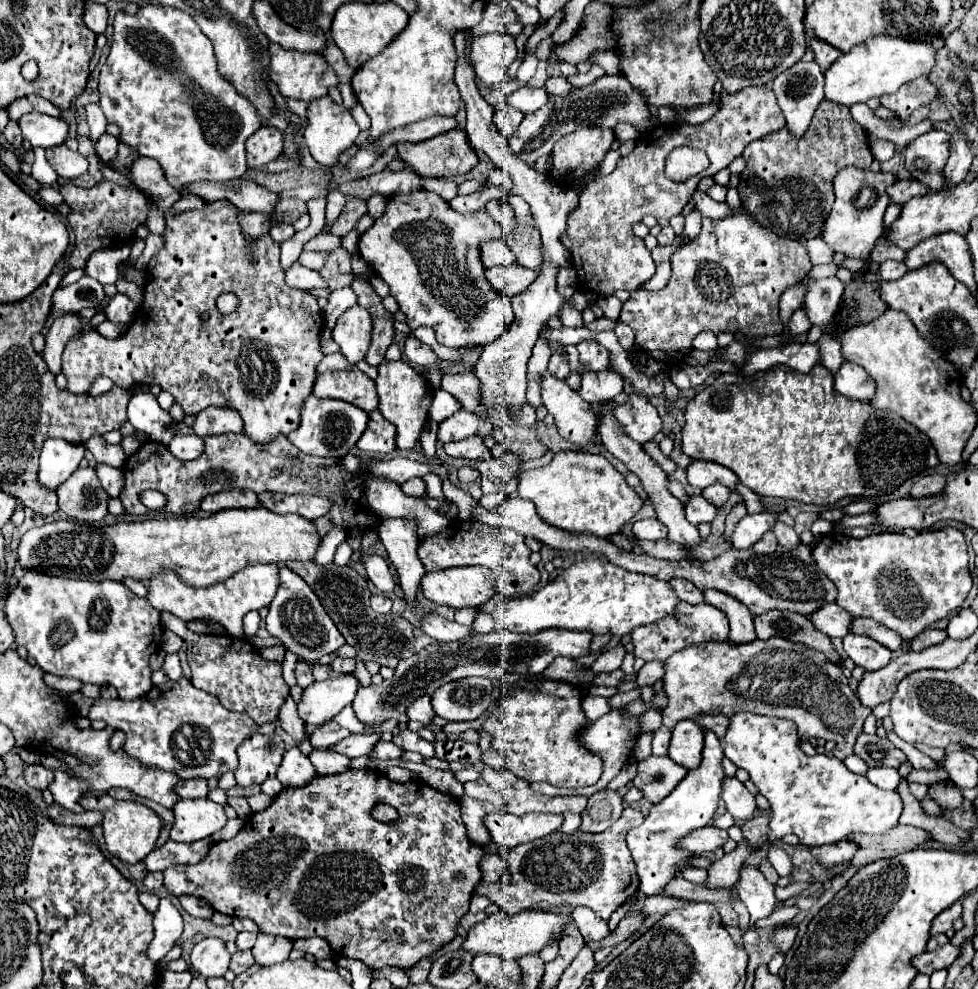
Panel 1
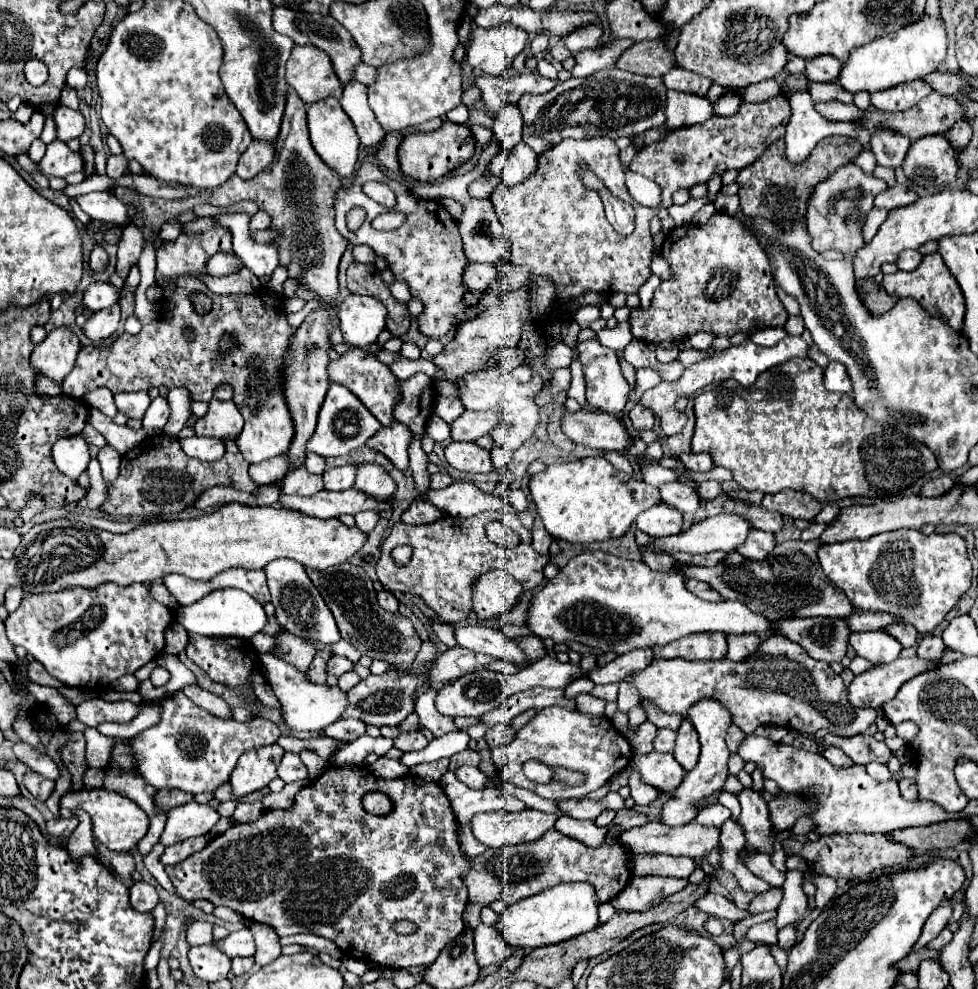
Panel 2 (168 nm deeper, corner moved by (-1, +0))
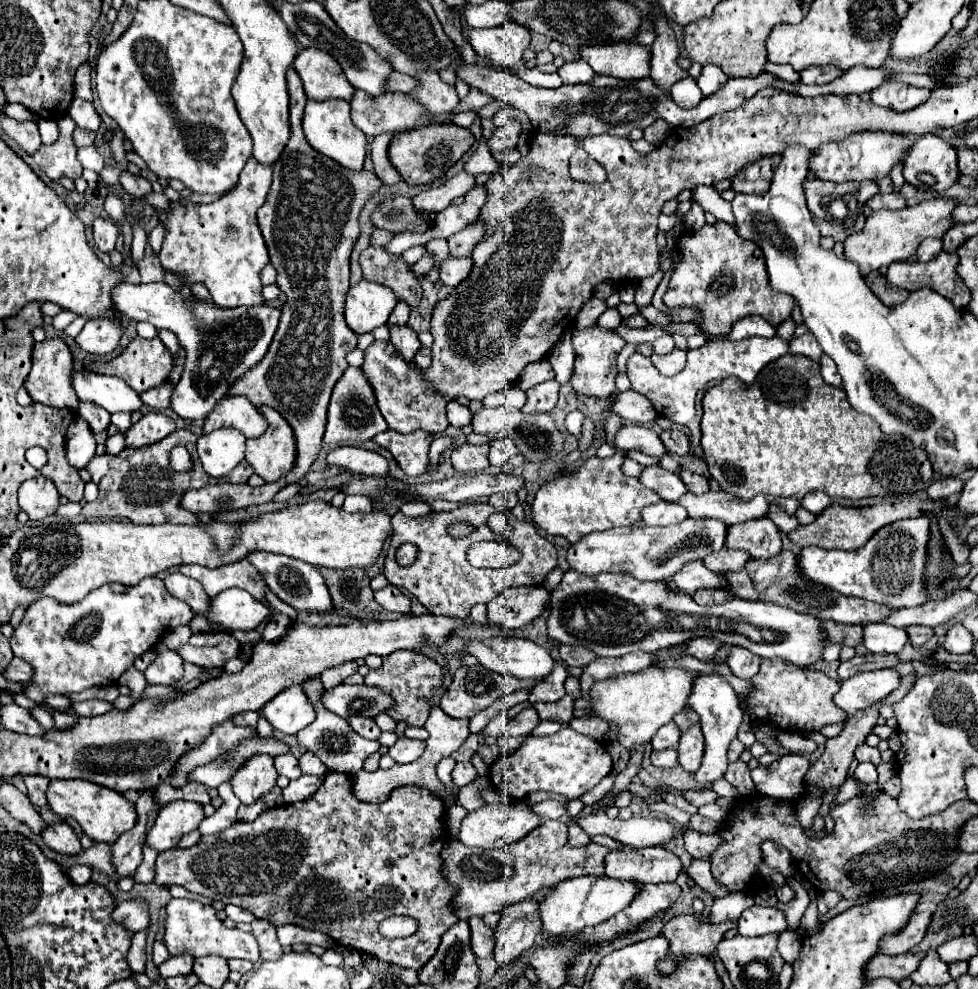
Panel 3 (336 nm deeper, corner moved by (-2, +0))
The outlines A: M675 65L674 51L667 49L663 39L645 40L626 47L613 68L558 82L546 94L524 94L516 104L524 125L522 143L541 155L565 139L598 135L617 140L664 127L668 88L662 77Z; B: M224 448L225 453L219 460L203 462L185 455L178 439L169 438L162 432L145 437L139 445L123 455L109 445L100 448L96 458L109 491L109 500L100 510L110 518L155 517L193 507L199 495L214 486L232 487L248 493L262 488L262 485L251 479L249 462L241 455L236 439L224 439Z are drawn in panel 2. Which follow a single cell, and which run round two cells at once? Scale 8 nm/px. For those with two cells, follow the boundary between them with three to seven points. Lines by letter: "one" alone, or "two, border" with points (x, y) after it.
A: two, border (614, 66), (639, 74), (661, 77)
B: two, border (122, 455), (119, 461), (118, 475), (108, 485)

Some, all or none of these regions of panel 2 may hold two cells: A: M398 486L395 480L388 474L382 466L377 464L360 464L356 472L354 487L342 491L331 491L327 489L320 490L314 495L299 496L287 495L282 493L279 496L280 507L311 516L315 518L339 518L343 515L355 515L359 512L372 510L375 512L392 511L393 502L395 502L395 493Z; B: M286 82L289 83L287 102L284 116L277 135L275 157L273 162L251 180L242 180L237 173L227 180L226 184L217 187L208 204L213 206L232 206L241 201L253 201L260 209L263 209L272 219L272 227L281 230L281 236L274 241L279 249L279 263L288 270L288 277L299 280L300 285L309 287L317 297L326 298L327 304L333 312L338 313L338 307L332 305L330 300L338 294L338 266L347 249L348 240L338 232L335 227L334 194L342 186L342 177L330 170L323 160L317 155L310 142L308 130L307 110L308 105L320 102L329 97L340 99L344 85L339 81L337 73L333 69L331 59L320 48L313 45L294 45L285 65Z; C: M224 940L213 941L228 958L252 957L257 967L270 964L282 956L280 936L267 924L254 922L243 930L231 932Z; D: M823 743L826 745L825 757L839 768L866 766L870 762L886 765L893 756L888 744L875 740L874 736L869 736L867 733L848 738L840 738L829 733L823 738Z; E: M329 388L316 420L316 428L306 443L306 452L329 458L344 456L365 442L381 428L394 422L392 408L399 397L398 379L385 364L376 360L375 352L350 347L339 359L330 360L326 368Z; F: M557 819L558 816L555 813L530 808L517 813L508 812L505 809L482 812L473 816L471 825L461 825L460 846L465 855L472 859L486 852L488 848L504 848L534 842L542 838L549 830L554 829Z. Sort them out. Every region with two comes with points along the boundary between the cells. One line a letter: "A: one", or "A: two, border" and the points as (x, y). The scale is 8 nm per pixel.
A: two, border (353, 487), (377, 502), (391, 503)
B: two, border (290, 88), (304, 103), (308, 104)
C: two, border (249, 927), (248, 929), (255, 944), (253, 956)
D: two, border (826, 745), (838, 747), (854, 764)
E: two, border (330, 383), (344, 386), (382, 424)
F: two, border (471, 824), (472, 834), (488, 847)

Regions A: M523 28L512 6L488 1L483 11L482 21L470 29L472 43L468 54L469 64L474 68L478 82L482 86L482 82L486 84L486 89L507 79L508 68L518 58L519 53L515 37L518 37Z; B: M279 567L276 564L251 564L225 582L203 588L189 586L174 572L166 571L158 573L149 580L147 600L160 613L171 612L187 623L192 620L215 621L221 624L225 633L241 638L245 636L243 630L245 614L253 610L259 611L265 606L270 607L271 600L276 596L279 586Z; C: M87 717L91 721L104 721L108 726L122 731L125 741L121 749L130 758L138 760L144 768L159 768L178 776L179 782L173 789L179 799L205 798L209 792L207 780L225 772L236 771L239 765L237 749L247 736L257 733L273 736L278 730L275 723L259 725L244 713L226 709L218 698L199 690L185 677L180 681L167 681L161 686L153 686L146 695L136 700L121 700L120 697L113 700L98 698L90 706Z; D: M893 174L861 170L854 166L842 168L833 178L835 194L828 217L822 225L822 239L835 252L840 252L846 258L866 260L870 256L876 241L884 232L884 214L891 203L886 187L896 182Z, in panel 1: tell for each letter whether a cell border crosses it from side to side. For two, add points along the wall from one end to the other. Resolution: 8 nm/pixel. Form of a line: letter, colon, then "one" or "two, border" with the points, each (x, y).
A: two, border (515, 36), (504, 32), (489, 32), (471, 37)
B: one
C: two, border (179, 779), (199, 777), (206, 781)
D: one

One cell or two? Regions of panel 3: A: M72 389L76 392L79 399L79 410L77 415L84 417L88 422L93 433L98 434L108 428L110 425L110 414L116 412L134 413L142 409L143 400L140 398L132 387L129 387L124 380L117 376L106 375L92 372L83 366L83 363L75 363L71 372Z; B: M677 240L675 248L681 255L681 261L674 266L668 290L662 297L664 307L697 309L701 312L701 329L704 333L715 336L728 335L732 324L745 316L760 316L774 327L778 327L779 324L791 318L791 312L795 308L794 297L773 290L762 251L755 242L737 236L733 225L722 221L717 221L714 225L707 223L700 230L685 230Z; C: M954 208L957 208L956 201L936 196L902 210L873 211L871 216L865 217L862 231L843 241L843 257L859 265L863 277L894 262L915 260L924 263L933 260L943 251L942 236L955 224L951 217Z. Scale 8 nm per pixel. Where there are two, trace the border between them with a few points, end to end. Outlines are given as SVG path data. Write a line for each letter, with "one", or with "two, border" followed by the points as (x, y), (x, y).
A: two, border (79, 401), (94, 401), (111, 413)
B: one
C: two, border (941, 238), (927, 237), (924, 239), (916, 249), (914, 259)

